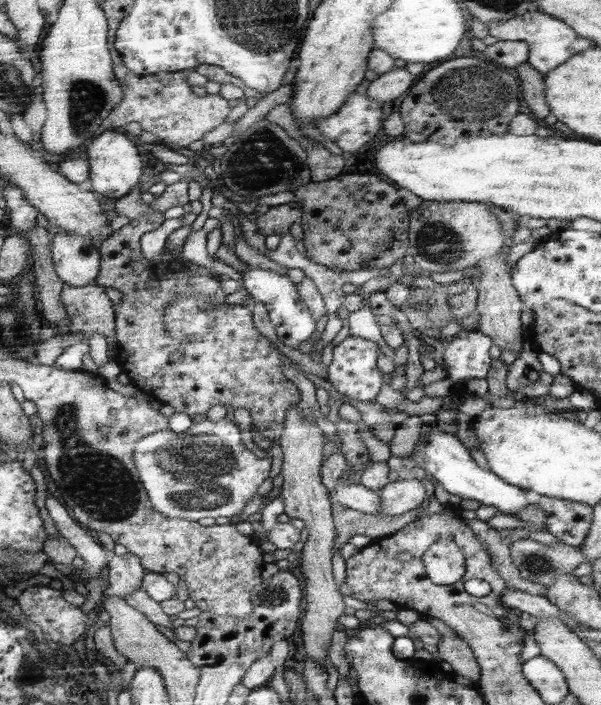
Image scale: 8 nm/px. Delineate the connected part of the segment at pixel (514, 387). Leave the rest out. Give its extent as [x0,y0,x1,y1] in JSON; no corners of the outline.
[506,347,554,398]

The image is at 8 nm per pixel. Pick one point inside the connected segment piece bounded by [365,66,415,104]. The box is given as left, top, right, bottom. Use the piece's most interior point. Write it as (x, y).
(390, 85)

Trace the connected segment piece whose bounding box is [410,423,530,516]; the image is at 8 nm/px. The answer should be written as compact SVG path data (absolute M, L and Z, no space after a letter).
M430 423L429 429L420 433L410 458L416 460L435 483L441 483L444 490L464 500L478 500L482 506L492 506L498 509L498 513L510 516L518 516L522 509L530 506L524 488L513 486L492 471L480 468L469 452L457 436L444 432L438 425L432 428Z

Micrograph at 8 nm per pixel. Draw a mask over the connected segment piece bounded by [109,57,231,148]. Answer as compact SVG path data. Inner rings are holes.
M119 57L114 62L114 74L118 74L118 82L122 82L124 100L117 106L114 114L110 114L113 129L124 128L130 122L140 124L142 131L154 134L158 140L172 142L178 146L190 146L190 142L203 140L203 136L224 124L230 114L228 100L218 95L206 95L198 98L190 90L186 81L187 74L196 69L184 69L180 72L161 72L156 74L134 75L122 63Z

